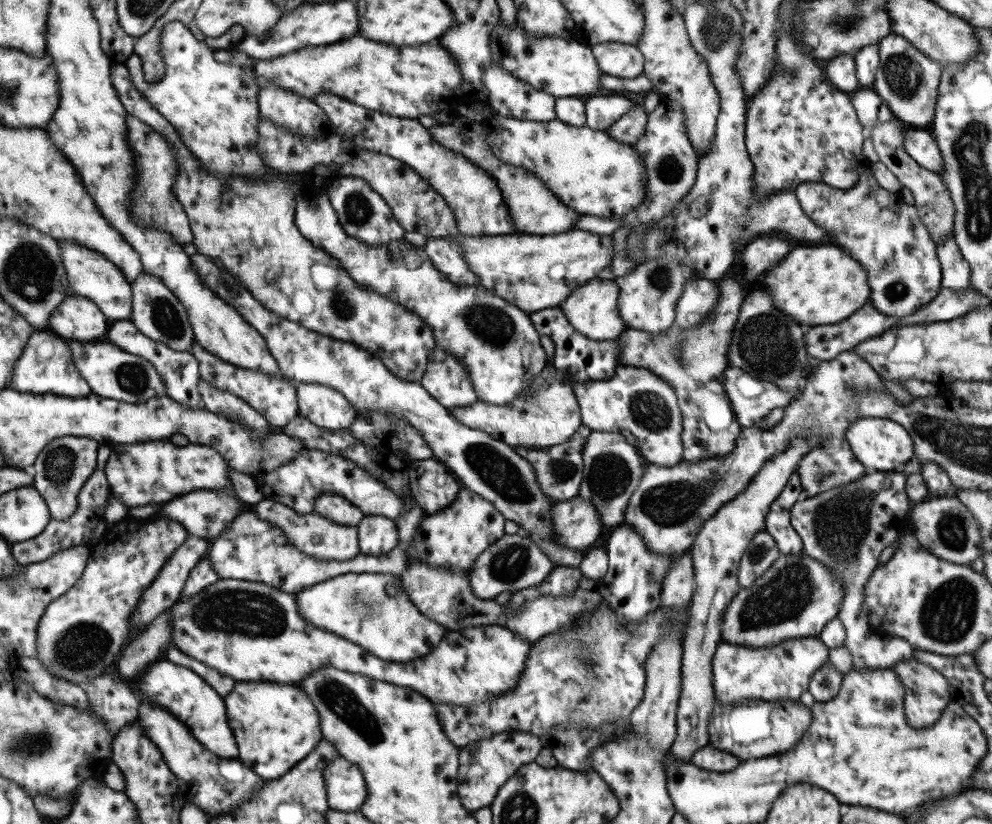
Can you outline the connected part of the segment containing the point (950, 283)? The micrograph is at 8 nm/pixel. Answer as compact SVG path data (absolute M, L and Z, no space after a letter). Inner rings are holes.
M949 235L935 245L940 264L940 286L954 291L962 291L969 287L970 270L953 237Z

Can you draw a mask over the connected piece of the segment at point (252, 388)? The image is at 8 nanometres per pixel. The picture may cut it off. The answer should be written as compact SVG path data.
M194 340L188 351L198 363L198 376L201 381L217 390L236 395L237 398L245 401L249 407L253 408L268 422L271 428L283 428L299 415L293 380L285 379L283 376L277 378L273 375L267 375L267 373L261 373L261 371L229 365L214 354L207 352Z

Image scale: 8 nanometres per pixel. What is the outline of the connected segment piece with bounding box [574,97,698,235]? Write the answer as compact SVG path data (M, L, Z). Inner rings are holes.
M660 97L659 104L651 112L646 113L643 134L632 145L645 167L642 201L624 214L621 219L594 217L593 215L579 216L574 222L577 229L596 235L611 235L620 226L648 224L651 227L652 224L657 224L666 214L674 210L675 205L684 198L695 182L698 160L686 137L684 116L681 111L676 102Z

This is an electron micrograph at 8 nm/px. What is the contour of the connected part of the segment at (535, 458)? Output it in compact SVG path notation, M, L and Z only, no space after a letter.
M581 424L571 438L568 438L566 442L559 445L535 449L519 445L512 447L512 449L515 451L515 454L524 458L532 466L535 480L539 484L541 492L545 494L545 497L556 503L565 502L578 496L578 486L582 475L581 449L590 432L591 430Z

